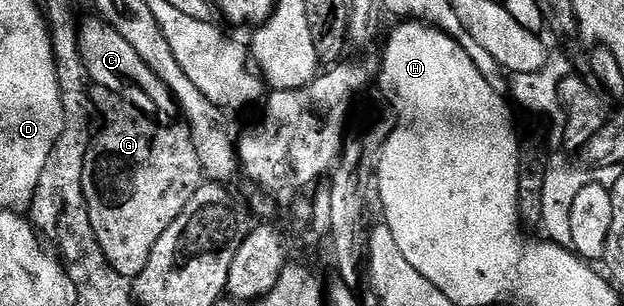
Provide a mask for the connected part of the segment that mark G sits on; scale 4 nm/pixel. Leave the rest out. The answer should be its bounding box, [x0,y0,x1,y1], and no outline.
[81,102,205,280]

